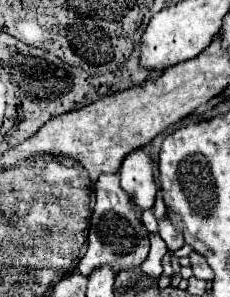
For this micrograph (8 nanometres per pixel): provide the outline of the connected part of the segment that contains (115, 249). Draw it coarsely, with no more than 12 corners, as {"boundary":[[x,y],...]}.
{"boundary":[[119,175],[95,185],[83,275],[99,265],[115,273],[149,253],[141,209]]}

